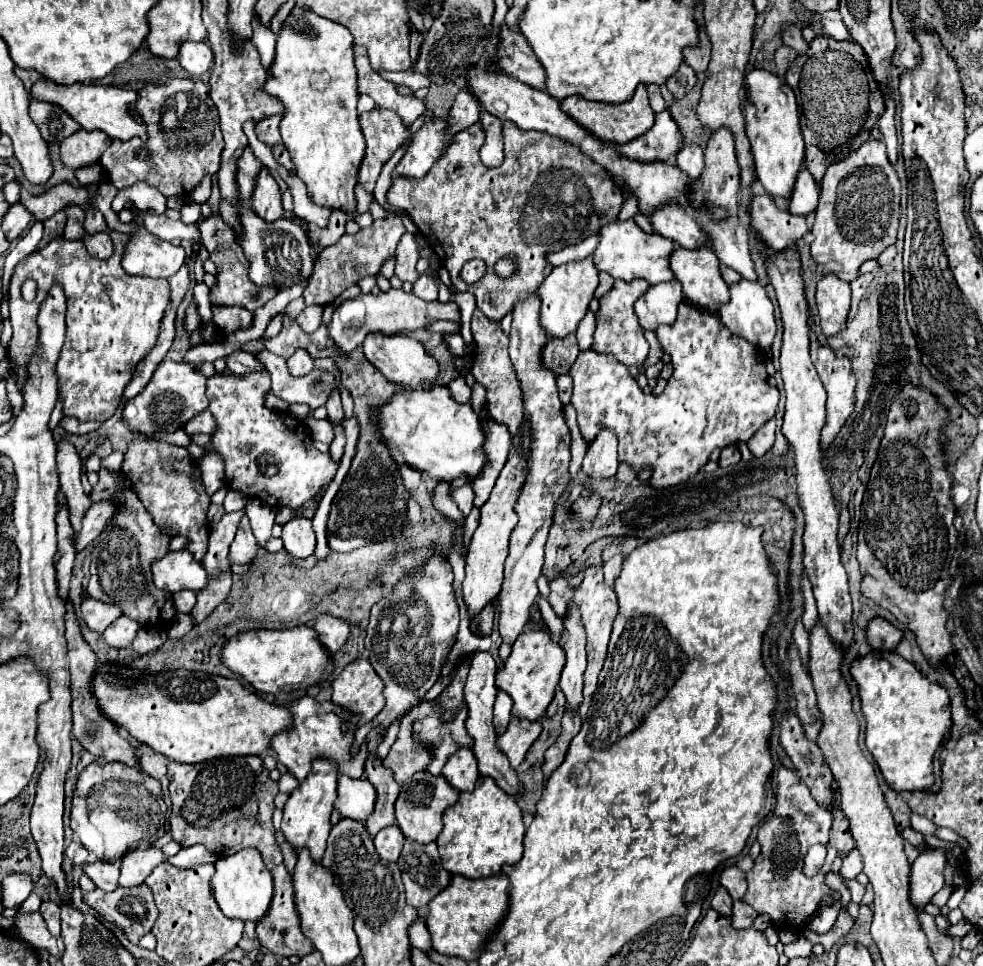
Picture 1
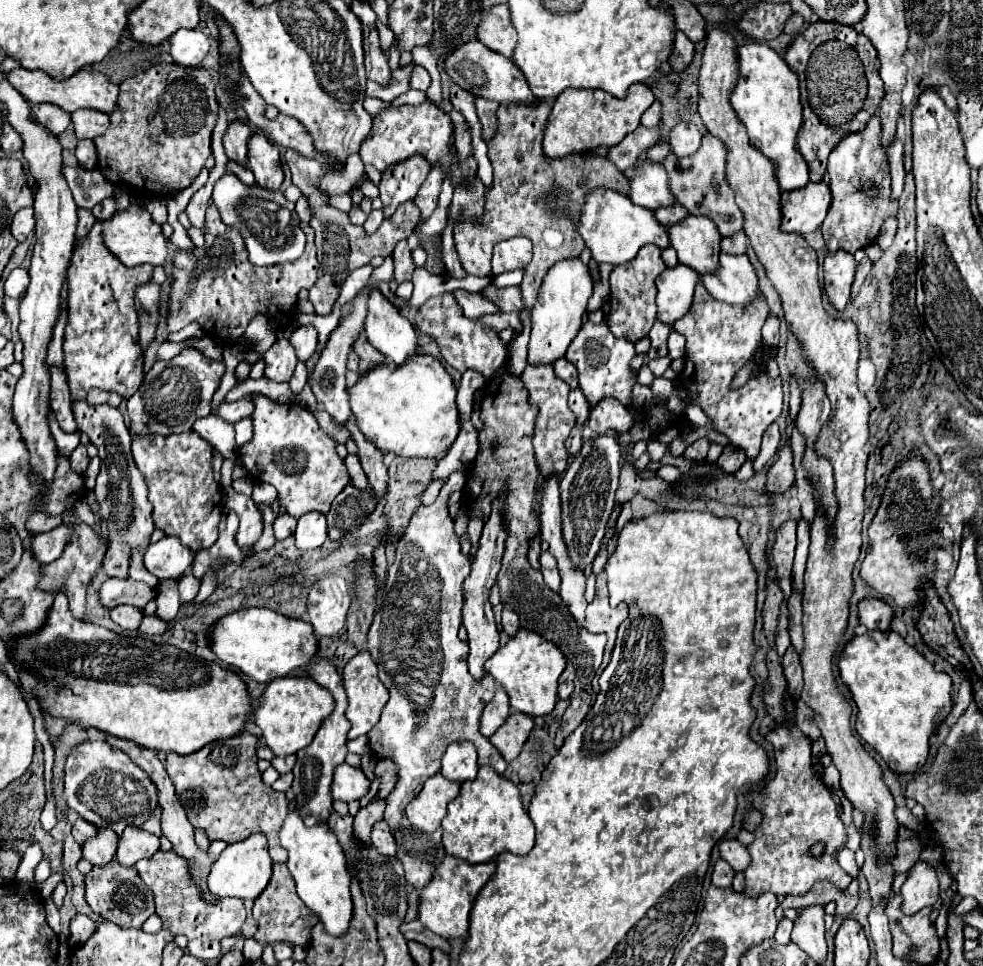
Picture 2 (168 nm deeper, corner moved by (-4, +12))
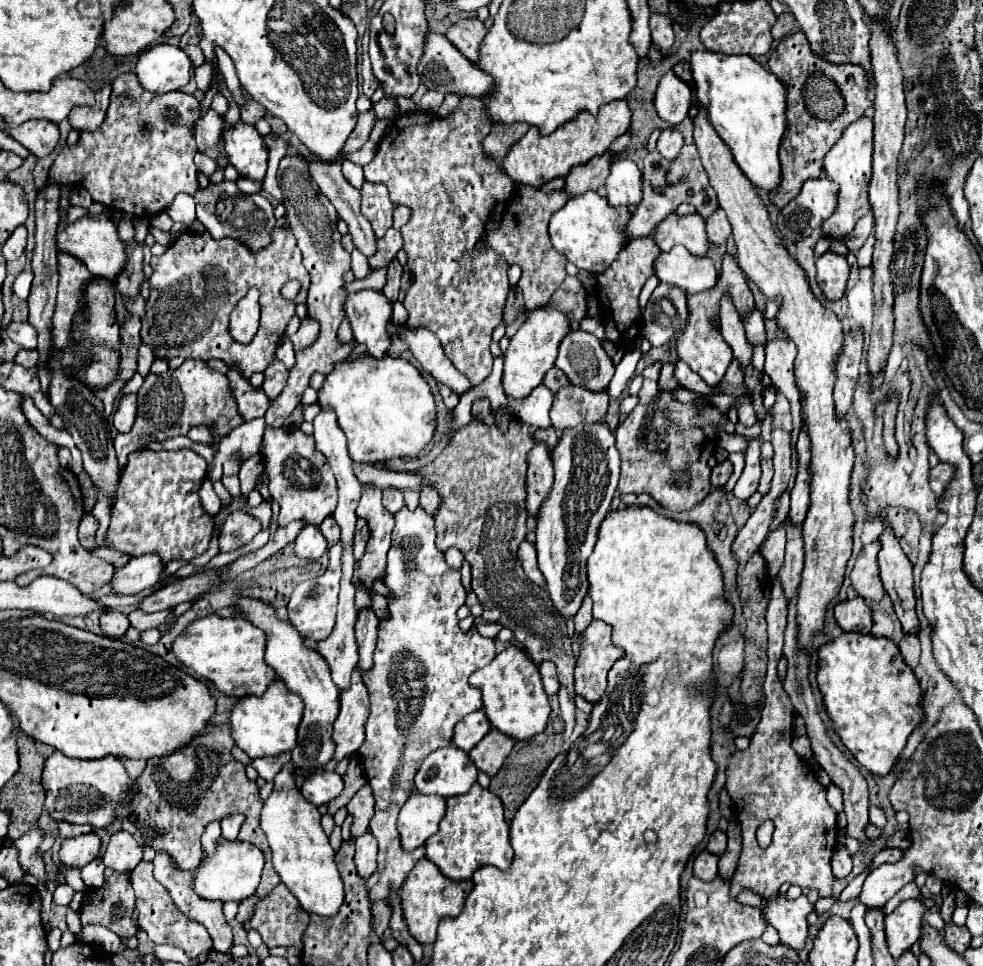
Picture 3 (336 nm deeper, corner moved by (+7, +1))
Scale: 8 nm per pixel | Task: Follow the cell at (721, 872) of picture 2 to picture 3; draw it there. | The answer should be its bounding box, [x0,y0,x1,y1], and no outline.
[693,850,717,880]

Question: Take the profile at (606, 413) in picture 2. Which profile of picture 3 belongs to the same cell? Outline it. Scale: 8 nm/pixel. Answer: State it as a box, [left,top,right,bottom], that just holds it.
[549,386,609,428]

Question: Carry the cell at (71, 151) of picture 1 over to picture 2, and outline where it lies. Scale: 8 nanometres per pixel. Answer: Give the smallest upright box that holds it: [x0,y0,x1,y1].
[72,109,110,139]

